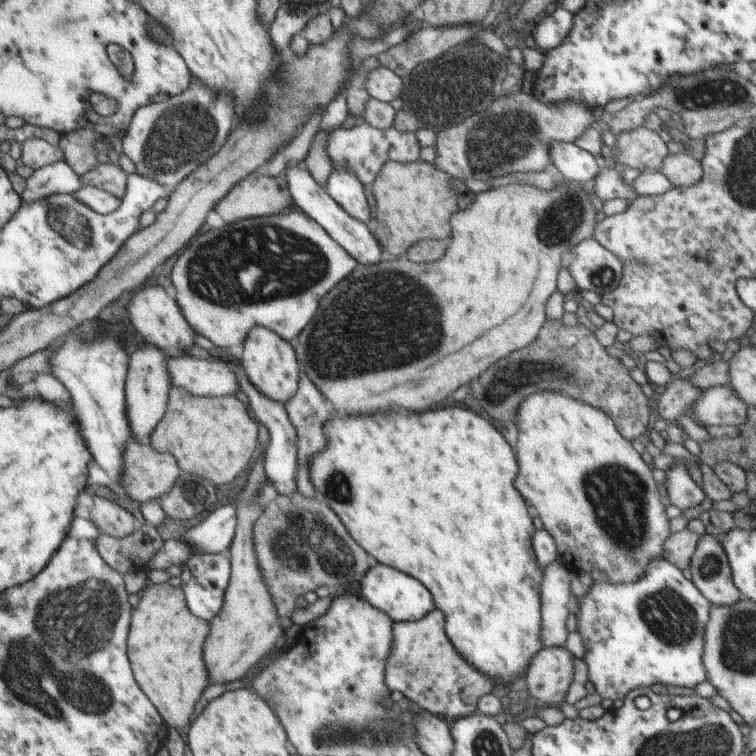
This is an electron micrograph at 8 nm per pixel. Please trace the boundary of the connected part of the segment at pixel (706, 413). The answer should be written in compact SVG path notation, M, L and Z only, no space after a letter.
M726 385L710 387L702 392L693 404L695 416L704 426L724 426L744 423L747 418L747 404L736 391Z

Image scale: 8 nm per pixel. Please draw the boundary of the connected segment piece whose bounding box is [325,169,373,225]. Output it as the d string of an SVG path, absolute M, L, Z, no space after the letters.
M342 169L331 173L325 191L345 210L347 215L366 225L373 214L366 201L364 187L359 178Z

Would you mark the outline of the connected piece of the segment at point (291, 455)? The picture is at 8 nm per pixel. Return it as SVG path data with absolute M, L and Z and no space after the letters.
M226 362L228 368L237 376L239 386L248 396L248 408L253 417L268 428L270 441L265 450L263 458L263 469L269 482L280 495L289 497L297 491L297 470L298 470L298 449L297 449L297 430L289 421L285 406L278 403L277 400L269 399L263 392L260 392L252 382L249 381L248 375L238 366Z

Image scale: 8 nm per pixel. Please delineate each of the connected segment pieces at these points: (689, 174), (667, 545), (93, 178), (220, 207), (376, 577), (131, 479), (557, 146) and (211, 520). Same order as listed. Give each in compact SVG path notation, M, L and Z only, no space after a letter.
M688 150L666 155L659 171L671 180L674 187L692 186L703 177L701 162L695 160Z
M688 529L671 534L664 541L662 558L676 565L681 571L686 570L690 566L692 555L701 536Z
M108 162L106 164L99 163L96 168L80 177L84 185L105 190L122 200L126 194L127 175L121 168Z
M256 170L228 191L216 204L216 212L224 222L277 215L284 208L293 207L293 198L290 194L286 196L286 190L284 180Z
M376 564L364 573L360 581L360 590L362 596L374 608L388 614L394 622L417 621L426 616L430 610L434 610L432 594L418 580L384 564Z
M130 437L123 450L123 479L118 491L139 503L159 500L163 494L170 492L181 473L179 464L171 454L159 453L150 445L141 445Z
M556 141L547 146L551 163L566 181L588 182L596 178L600 168L589 152L578 148L573 142Z
M236 502L218 505L197 526L189 528L180 540L194 555L227 553L237 525Z

